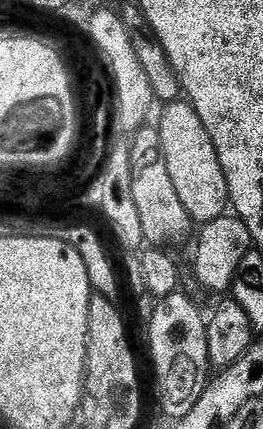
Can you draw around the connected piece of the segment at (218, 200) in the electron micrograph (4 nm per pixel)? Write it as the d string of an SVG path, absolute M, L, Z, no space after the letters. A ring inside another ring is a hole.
M189 102L168 104L161 111L162 117L156 121L156 127L164 162L168 162L168 175L172 177L172 186L176 186L176 194L180 194L180 202L184 202L184 210L188 210L191 221L199 225L227 215L230 203L228 182L224 178L216 146L208 130L204 130L204 122L200 122L200 114L196 114Z

